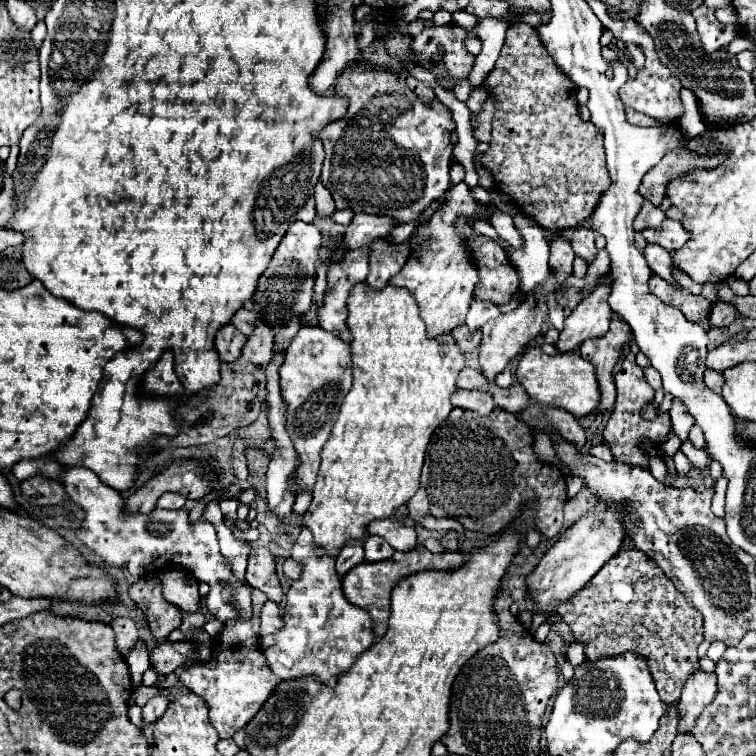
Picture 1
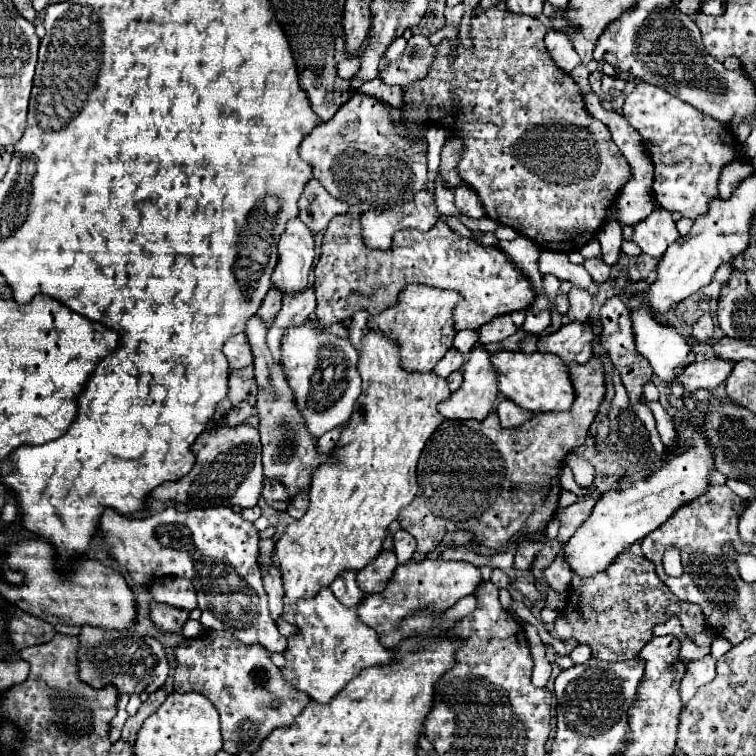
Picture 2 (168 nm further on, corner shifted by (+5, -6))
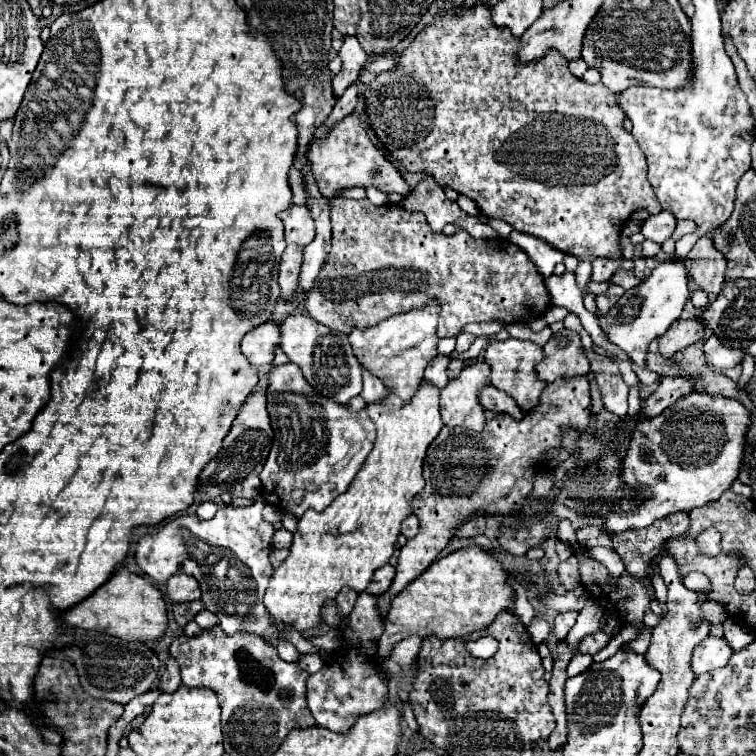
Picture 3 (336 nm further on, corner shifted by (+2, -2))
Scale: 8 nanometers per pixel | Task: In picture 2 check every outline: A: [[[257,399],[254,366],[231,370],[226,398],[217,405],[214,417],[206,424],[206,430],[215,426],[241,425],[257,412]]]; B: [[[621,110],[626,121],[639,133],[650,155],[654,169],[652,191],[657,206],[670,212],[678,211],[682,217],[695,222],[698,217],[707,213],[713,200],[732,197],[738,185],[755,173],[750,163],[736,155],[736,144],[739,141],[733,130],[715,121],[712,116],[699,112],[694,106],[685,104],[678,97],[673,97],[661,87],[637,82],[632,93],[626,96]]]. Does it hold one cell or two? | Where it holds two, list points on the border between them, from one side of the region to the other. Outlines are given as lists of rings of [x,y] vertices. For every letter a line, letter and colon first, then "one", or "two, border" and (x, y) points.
A: one
B: two, border (742, 159), (731, 161), (720, 172), (717, 189), (721, 197)

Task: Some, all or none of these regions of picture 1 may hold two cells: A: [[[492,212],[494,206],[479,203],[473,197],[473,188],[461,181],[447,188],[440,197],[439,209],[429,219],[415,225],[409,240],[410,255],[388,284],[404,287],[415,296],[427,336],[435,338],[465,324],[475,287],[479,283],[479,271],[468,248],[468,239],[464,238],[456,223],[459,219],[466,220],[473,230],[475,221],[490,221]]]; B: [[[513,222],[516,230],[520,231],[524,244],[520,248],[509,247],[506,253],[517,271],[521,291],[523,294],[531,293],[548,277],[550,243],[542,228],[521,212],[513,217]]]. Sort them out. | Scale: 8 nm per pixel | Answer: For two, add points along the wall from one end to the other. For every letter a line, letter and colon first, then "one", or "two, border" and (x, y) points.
A: one
B: one

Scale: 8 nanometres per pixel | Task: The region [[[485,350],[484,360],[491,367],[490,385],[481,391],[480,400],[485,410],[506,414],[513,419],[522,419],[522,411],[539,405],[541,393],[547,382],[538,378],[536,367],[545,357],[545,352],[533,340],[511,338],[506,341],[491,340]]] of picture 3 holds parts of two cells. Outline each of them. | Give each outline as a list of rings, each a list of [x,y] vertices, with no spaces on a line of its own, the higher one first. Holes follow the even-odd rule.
[[[511,338],[506,341],[491,340],[485,350],[484,360],[491,367],[489,382],[493,387],[508,393],[522,411],[529,411],[539,405],[541,393],[547,382],[538,378],[536,367],[545,357],[545,352],[533,340]]]
[[[491,384],[483,388],[480,400],[485,410],[506,414],[513,419],[522,419],[522,409],[515,403],[513,397],[496,389]]]

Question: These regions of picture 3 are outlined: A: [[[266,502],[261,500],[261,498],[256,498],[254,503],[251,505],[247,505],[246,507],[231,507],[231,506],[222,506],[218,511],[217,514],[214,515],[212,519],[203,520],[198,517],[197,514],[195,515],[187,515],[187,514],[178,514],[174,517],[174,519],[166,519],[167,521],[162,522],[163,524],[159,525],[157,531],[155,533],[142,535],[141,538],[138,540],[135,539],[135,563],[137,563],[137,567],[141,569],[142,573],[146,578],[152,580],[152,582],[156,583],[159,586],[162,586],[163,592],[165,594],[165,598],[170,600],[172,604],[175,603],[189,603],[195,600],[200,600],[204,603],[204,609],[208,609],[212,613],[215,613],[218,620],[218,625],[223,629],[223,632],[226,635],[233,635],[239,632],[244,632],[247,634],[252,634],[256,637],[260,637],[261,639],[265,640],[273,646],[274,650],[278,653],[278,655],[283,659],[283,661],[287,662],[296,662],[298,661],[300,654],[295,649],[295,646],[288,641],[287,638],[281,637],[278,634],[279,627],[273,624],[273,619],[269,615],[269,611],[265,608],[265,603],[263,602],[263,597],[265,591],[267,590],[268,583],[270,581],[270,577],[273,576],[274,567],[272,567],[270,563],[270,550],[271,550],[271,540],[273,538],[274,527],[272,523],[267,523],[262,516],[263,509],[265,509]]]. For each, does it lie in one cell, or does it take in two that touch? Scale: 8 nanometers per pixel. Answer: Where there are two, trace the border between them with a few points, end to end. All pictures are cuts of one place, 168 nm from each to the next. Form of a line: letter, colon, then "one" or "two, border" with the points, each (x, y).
A: two, border (161, 585), (174, 573), (186, 572), (198, 583), (201, 593), (200, 599)

